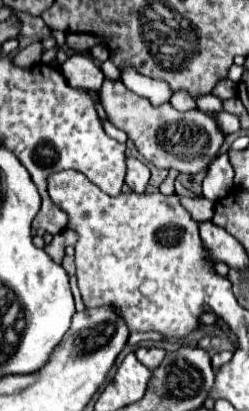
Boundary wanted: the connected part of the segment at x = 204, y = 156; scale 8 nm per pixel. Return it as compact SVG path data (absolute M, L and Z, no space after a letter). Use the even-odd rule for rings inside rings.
M105 78L103 82L99 98L105 108L107 120L119 130L123 130L133 140L139 154L157 168L173 168L185 174L197 174L211 164L223 144L223 134L217 124L197 108L179 112L169 102L165 102L163 106L151 106L147 98L131 94L131 90L127 90L121 80L109 78Z

